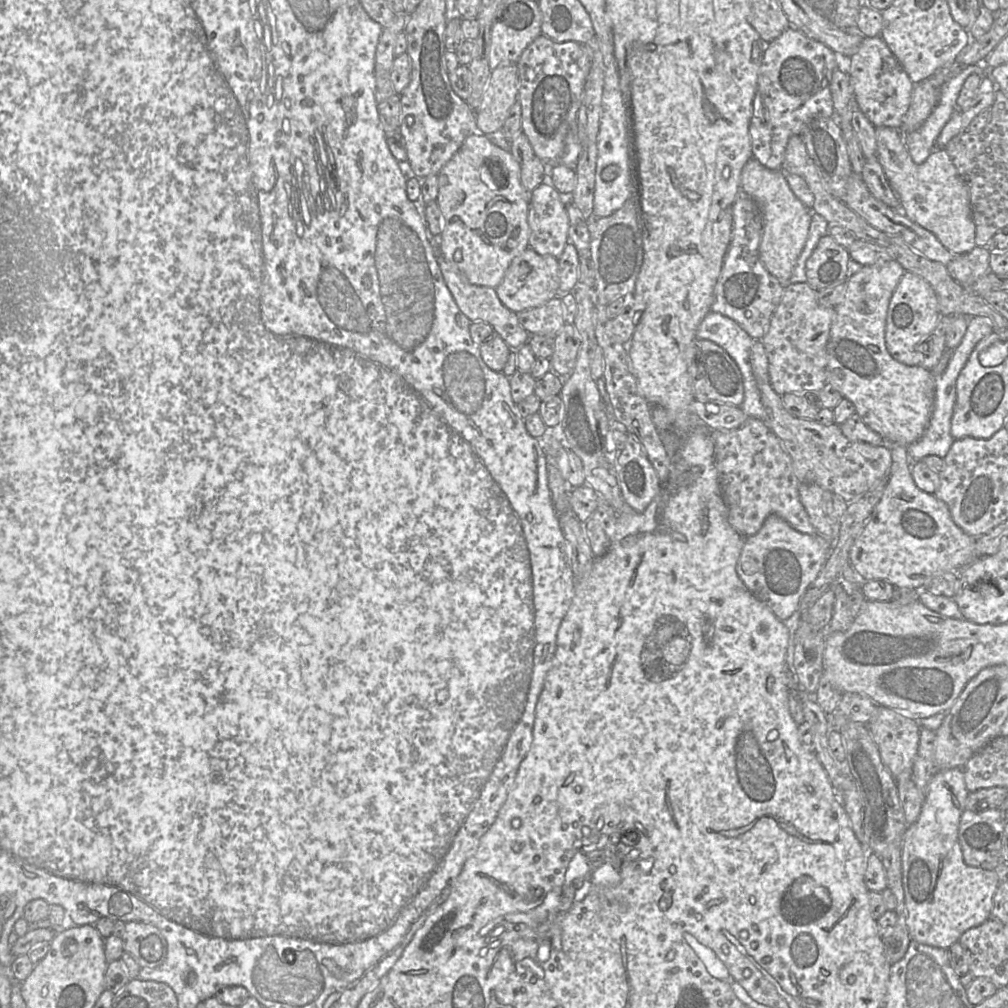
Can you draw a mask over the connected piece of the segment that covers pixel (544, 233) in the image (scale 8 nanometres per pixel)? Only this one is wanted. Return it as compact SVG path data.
M545 181L529 197L529 247L540 255L559 258L569 242L567 203L570 196L560 194Z

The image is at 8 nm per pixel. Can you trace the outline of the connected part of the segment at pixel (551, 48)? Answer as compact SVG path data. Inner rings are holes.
M543 34L524 50L517 62L521 130L537 157L547 165L557 163L564 151L566 136L576 123L590 68L587 43L556 42Z

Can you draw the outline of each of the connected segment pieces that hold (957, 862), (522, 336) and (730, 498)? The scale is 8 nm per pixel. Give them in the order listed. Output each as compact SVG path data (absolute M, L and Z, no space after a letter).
M963 768L937 772L930 781L918 820L907 827L901 844L902 880L911 939L949 949L967 930L992 916L993 898L1000 884L994 870L966 865L959 842L959 824L969 791Z
M432 238L438 254L438 264L444 280L449 288L457 306L462 313L471 321L482 321L491 325L495 333L500 336L512 350L528 343L530 334L520 325L516 313L509 310L499 299L496 288L478 286L472 284L468 279L451 263L446 261L439 252L438 238Z
M747 417L738 428L712 431L712 439L727 520L734 530L747 538L760 530L768 515L776 514L795 530L817 535L800 501L800 480L794 473L792 459L763 420Z

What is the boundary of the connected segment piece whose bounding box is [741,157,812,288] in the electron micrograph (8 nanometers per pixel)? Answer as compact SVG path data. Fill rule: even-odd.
M753 157L742 170L741 189L759 205L763 214L764 225L759 245L759 259L768 272L785 288L790 284L789 279L806 243L812 210L792 192L783 171L770 170Z

